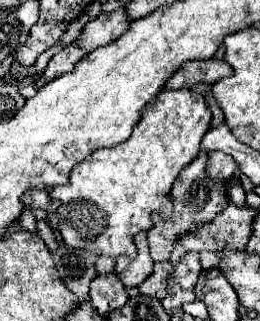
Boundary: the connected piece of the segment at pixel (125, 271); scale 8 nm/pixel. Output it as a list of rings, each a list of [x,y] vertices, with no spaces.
[[[140,231],[134,237],[134,243],[138,247],[138,255],[134,259],[126,259],[122,255],[116,261],[116,273],[120,275],[126,287],[140,285],[152,273],[152,265],[154,265],[150,251],[148,251],[148,231]]]

